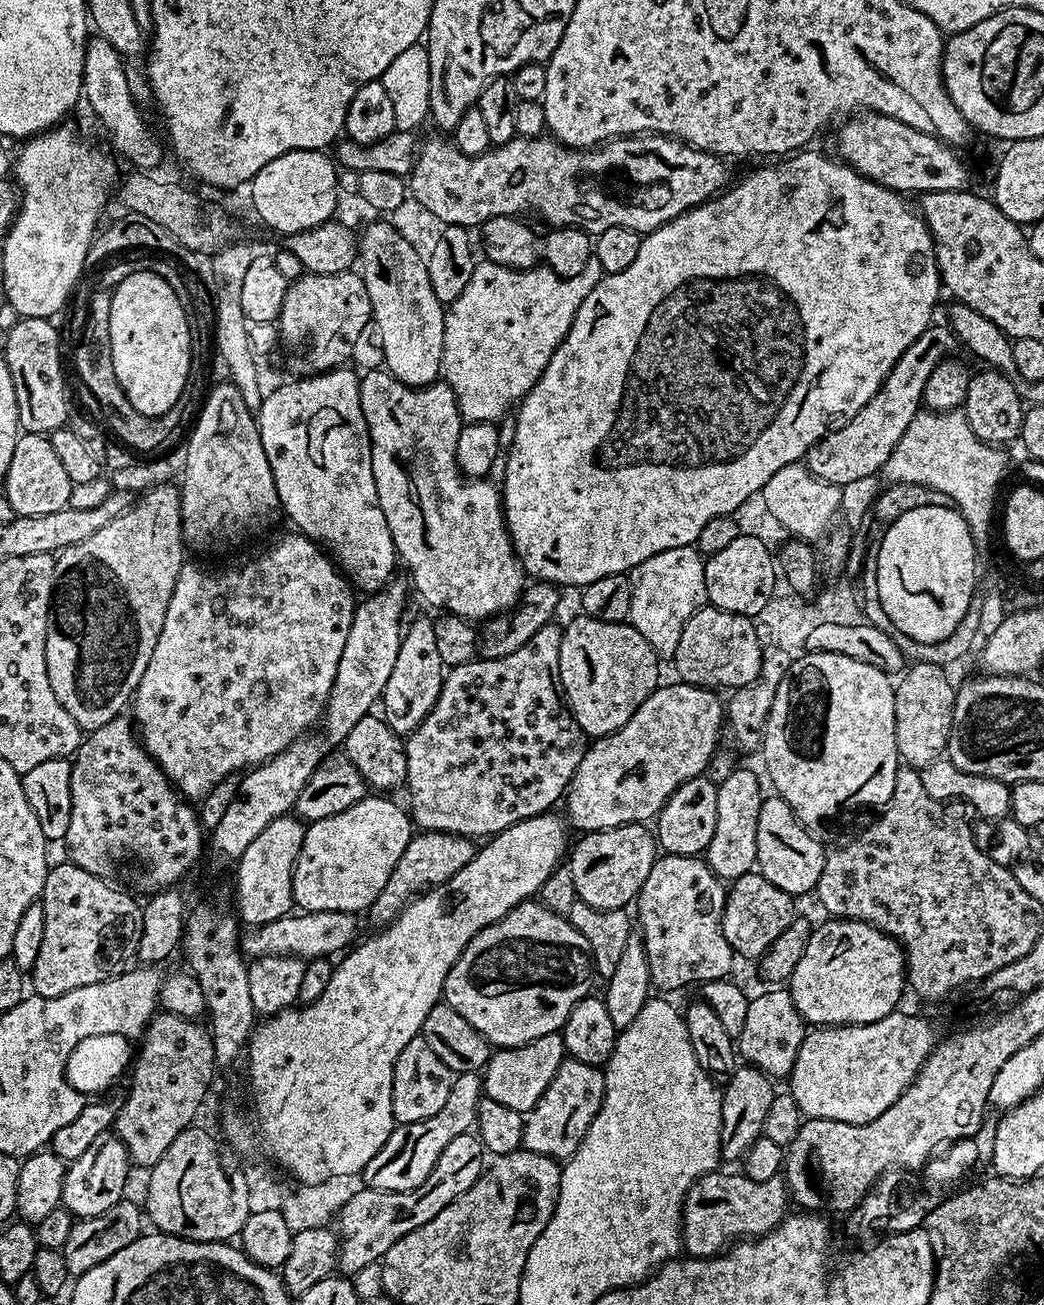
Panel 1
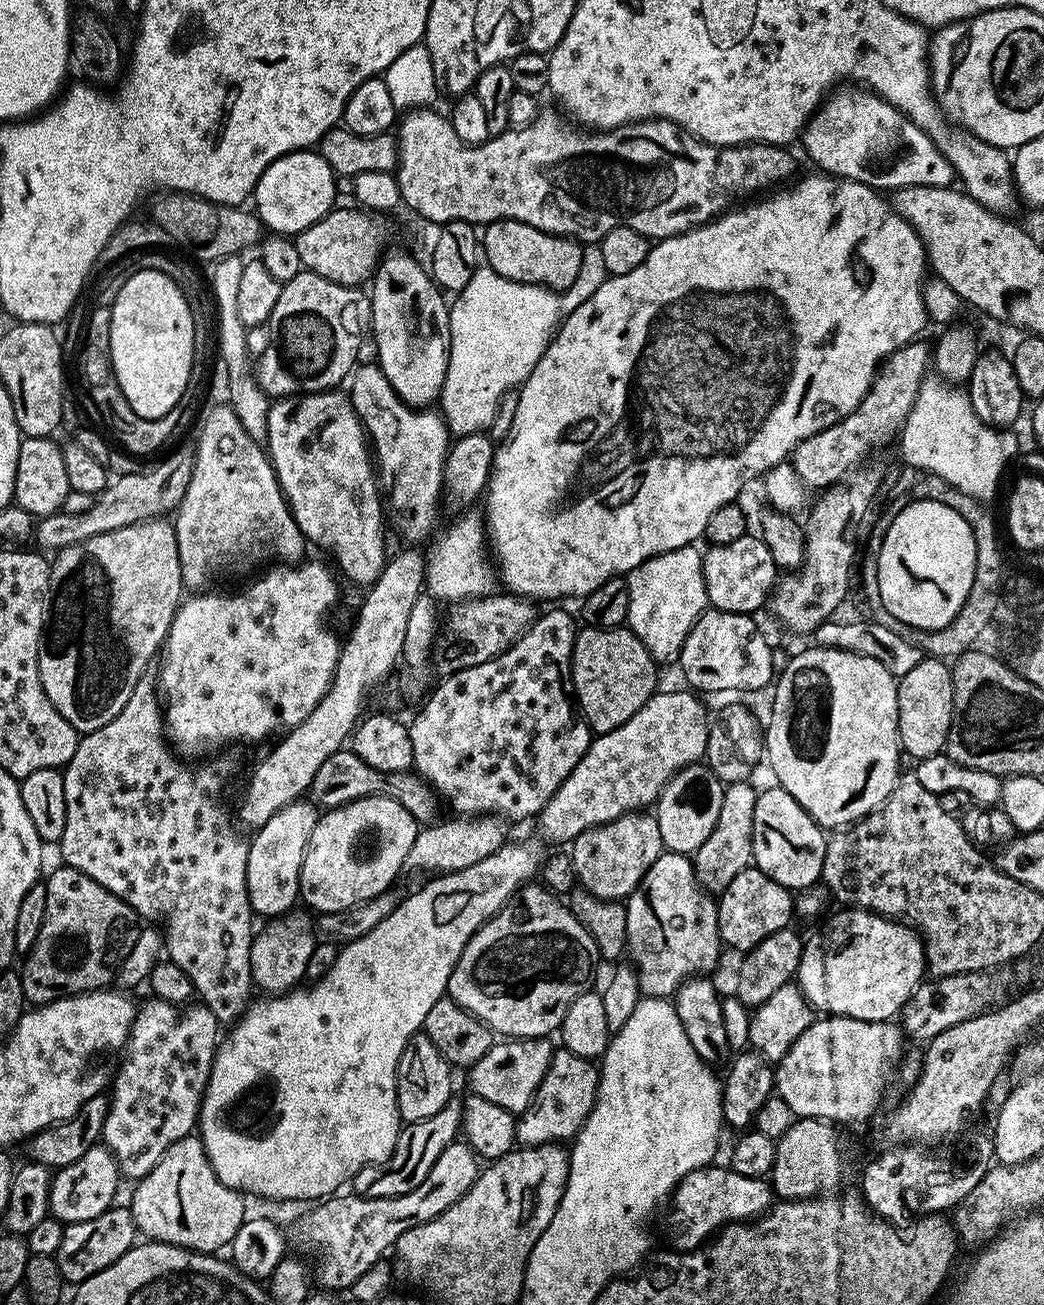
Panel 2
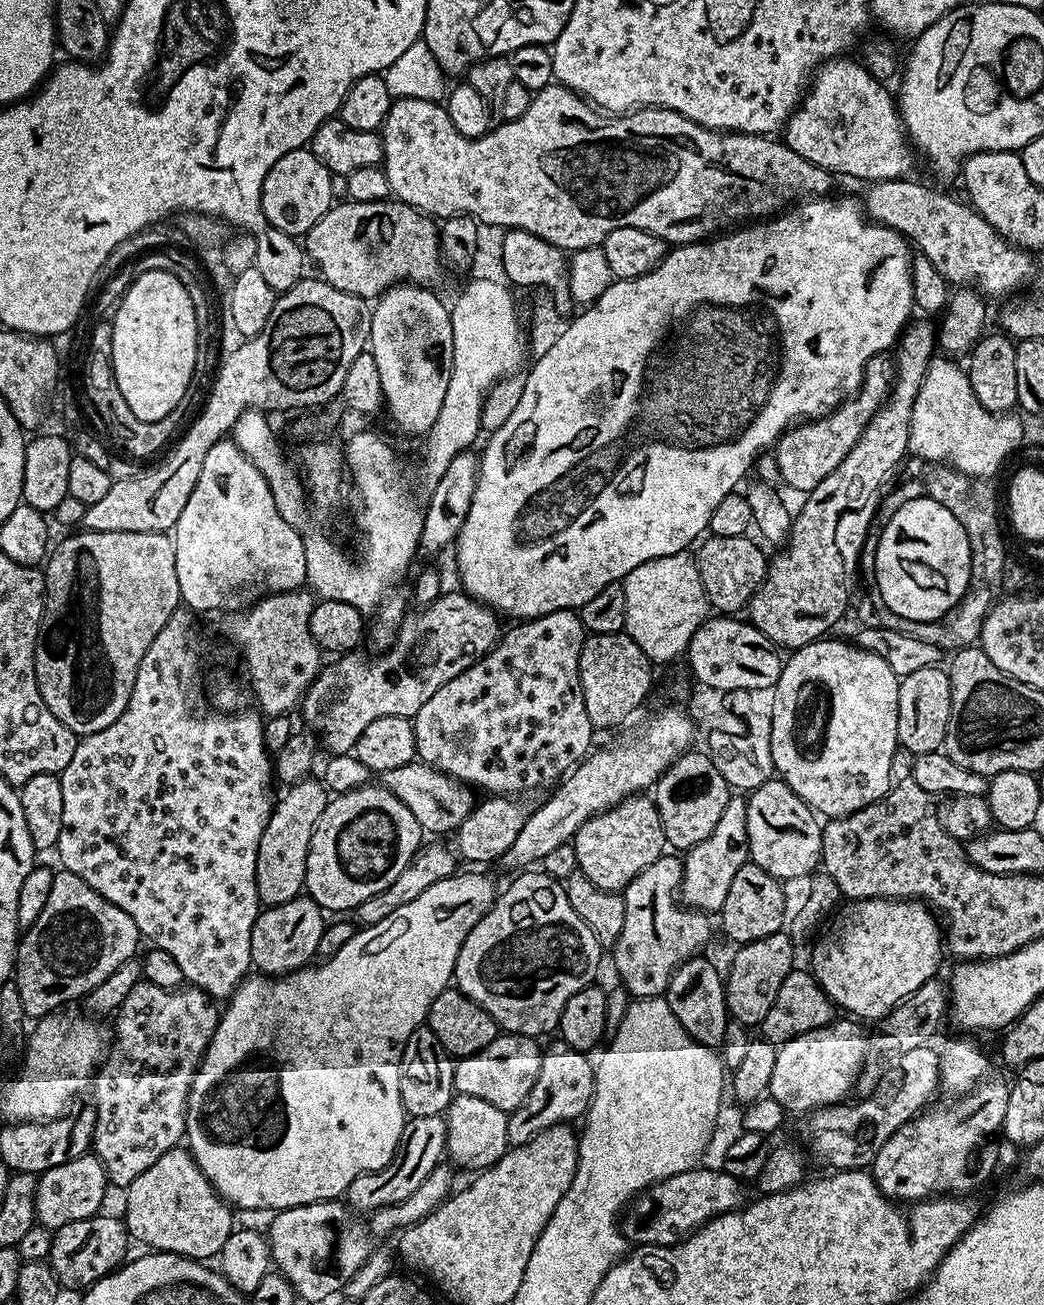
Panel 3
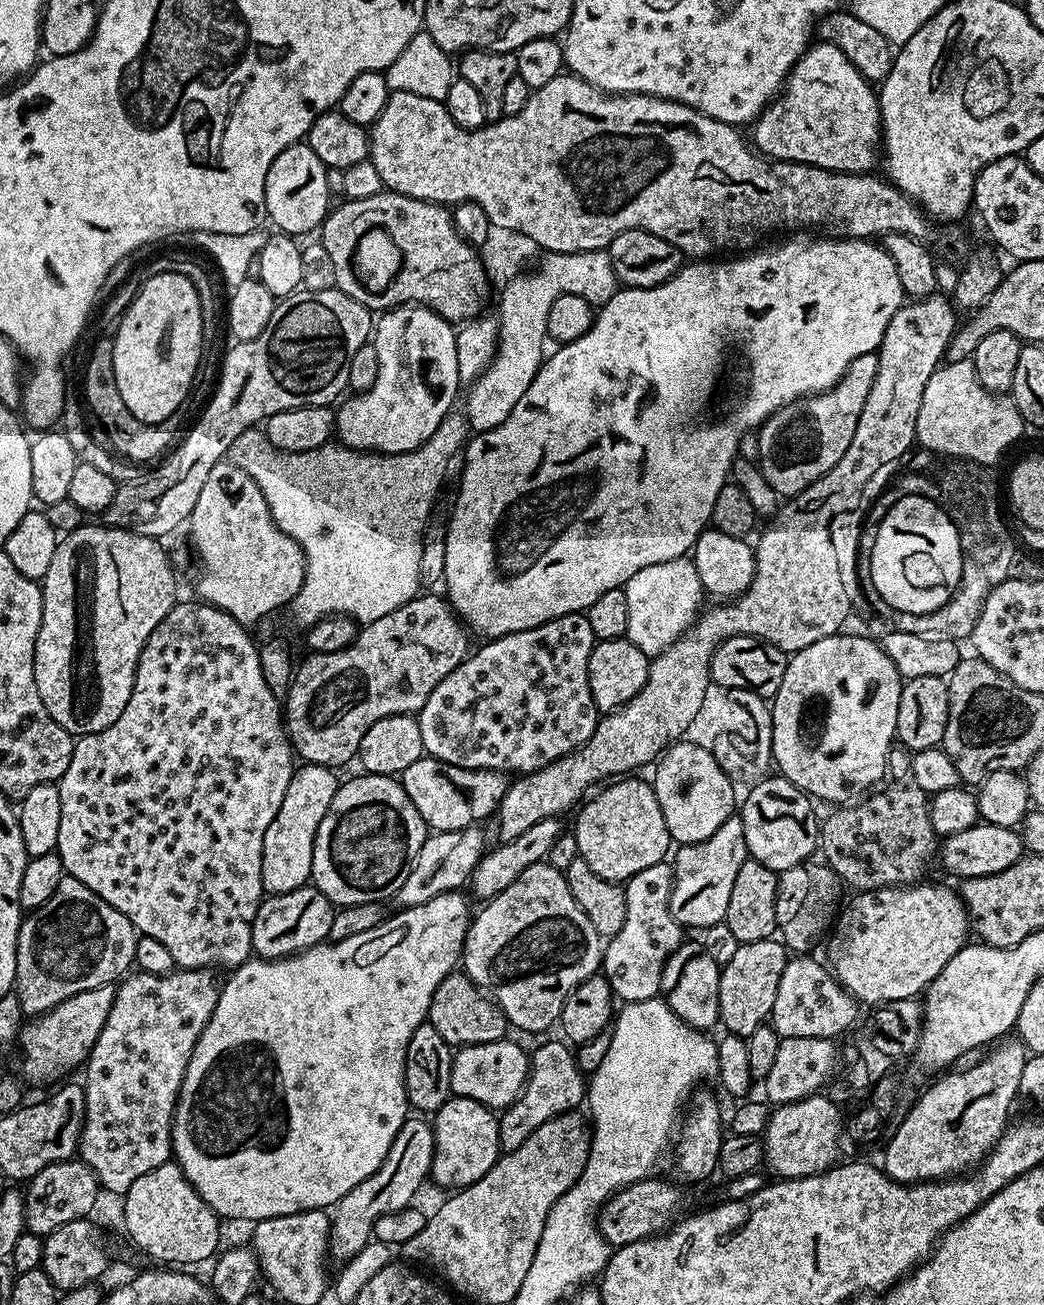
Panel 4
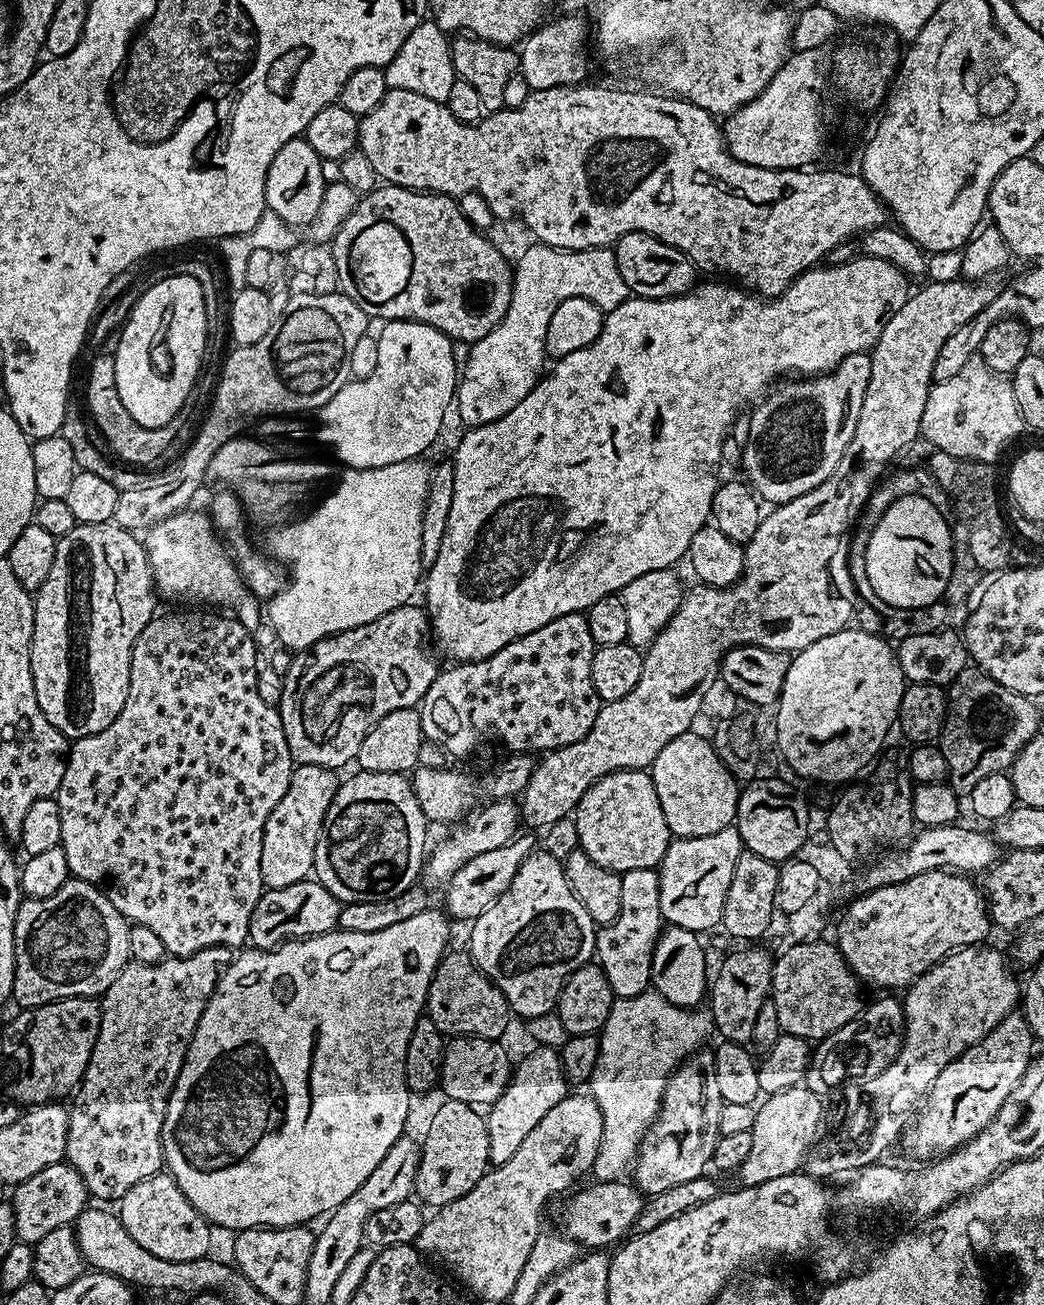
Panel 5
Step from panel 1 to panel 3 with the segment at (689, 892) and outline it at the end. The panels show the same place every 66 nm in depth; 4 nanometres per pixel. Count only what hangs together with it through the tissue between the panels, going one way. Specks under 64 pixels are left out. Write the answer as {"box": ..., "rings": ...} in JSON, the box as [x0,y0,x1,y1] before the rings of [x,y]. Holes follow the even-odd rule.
{"box":[610,854,712,1000],"rings":[[[663,854],[624,887],[626,922],[610,955],[620,975],[619,983],[629,997],[642,1000],[663,997],[677,968],[691,958],[699,957],[712,936],[712,924],[708,921],[711,919],[678,899],[683,873],[684,862],[679,855]]]}

